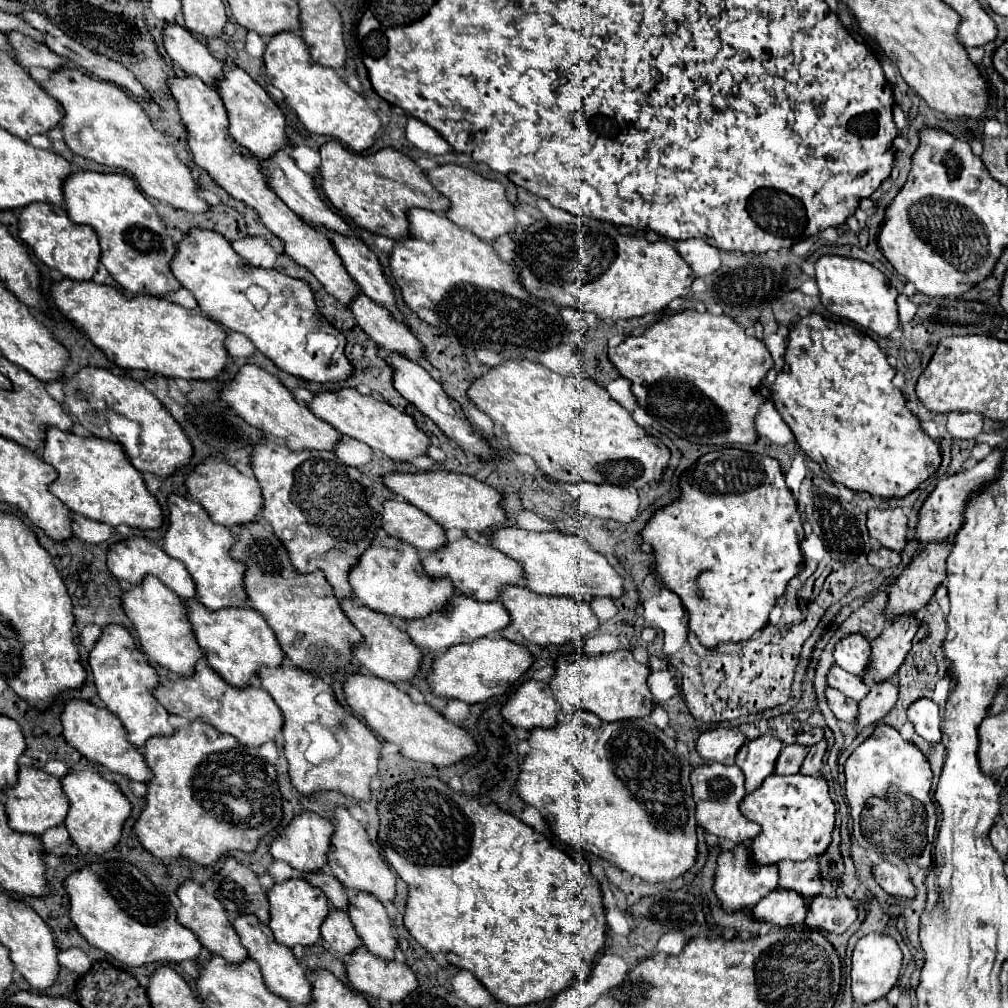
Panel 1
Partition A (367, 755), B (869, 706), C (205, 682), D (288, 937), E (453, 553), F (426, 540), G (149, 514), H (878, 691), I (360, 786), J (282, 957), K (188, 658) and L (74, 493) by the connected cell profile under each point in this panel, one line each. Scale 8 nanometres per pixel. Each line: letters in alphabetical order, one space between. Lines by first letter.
A I
B H
C
D
E
F
G L
J
K

